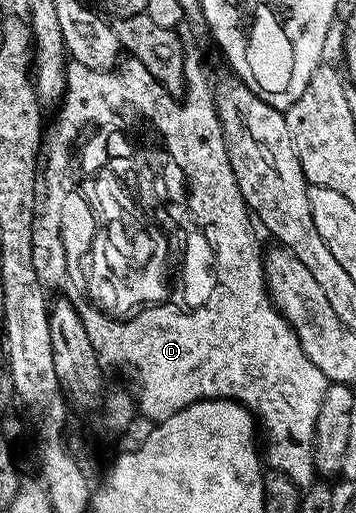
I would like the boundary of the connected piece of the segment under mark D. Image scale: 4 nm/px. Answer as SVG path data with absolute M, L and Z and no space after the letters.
M189 50L184 58L184 80L186 84L186 92L190 94L190 101L182 101L179 105L173 103L156 103L156 107L152 107L152 111L156 111L157 115L153 118L159 126L162 127L165 138L168 140L168 146L171 154L174 156L176 163L176 172L172 176L178 183L188 183L188 187L194 187L194 194L197 198L195 203L176 203L176 215L171 226L178 229L181 225L185 226L192 213L196 211L196 216L201 217L202 214L207 216L210 233L208 238L211 239L213 251L216 254L217 267L217 287L214 293L210 294L210 299L204 305L196 310L179 309L180 311L171 311L168 305L148 305L143 309L137 310L128 319L124 317L116 317L120 319L111 319L108 315L95 315L92 307L88 303L81 302L79 304L80 316L82 317L82 325L86 325L86 334L90 336L90 345L94 345L96 356L100 358L101 364L105 368L108 367L129 367L132 370L132 383L136 386L134 390L134 403L146 418L151 421L159 421L170 418L174 413L178 413L182 409L186 409L191 403L197 403L203 399L232 399L236 403L242 403L253 416L258 420L259 426L262 428L262 451L266 456L266 463L271 470L286 473L286 477L290 477L290 481L294 481L294 485L301 489L309 487L314 482L314 440L316 437L316 422L318 421L318 411L324 400L323 394L316 393L312 395L312 375L314 377L320 375L318 365L314 365L314 361L310 361L310 357L306 355L302 345L292 326L285 321L284 315L272 304L272 296L268 293L268 282L264 279L264 255L262 247L260 251L260 243L256 240L256 231L252 228L254 224L253 216L248 210L247 203L244 202L242 193L238 189L238 181L234 175L234 169L230 164L229 151L226 149L225 134L222 133L222 121L218 117L216 107L215 84L211 83L211 71L206 68L202 59L202 55L198 51Z

